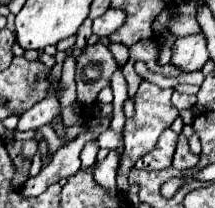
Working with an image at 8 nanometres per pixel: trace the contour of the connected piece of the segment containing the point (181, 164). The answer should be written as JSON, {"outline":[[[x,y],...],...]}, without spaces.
{"outline":[[[181,134],[181,136],[179,136],[177,150],[175,150],[175,156],[173,156],[173,168],[177,168],[177,170],[183,172],[183,170],[193,168],[197,162],[199,162],[199,156],[193,156],[193,154],[189,152],[187,138]]]}

